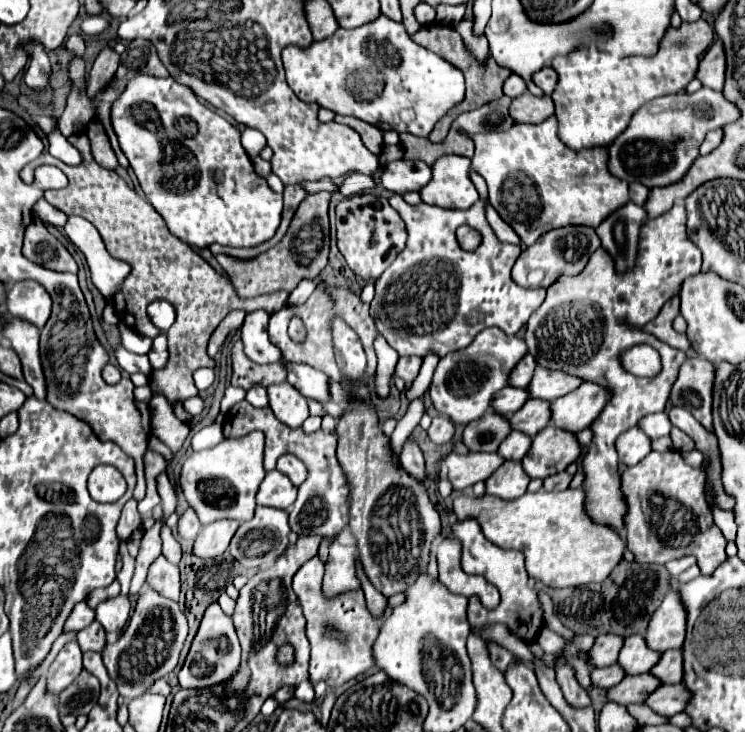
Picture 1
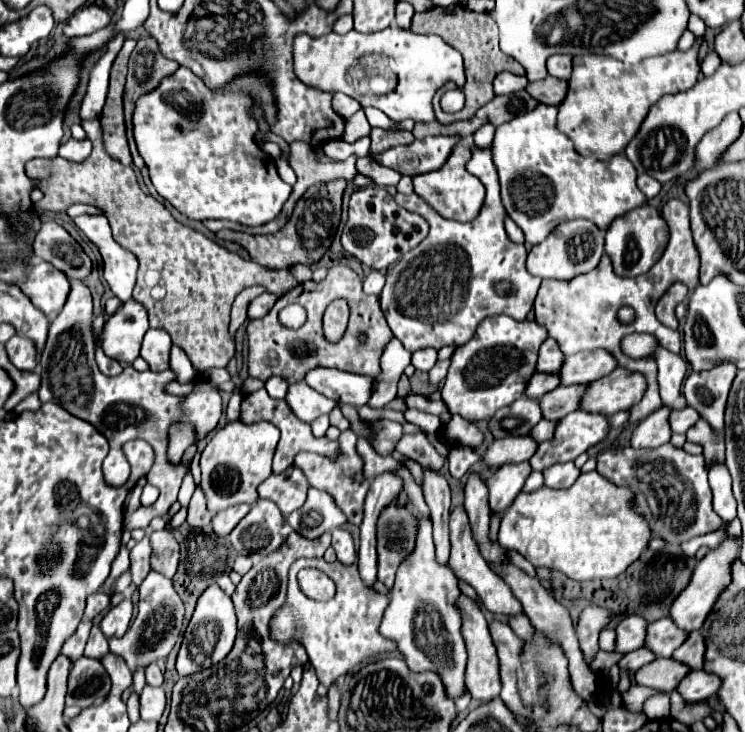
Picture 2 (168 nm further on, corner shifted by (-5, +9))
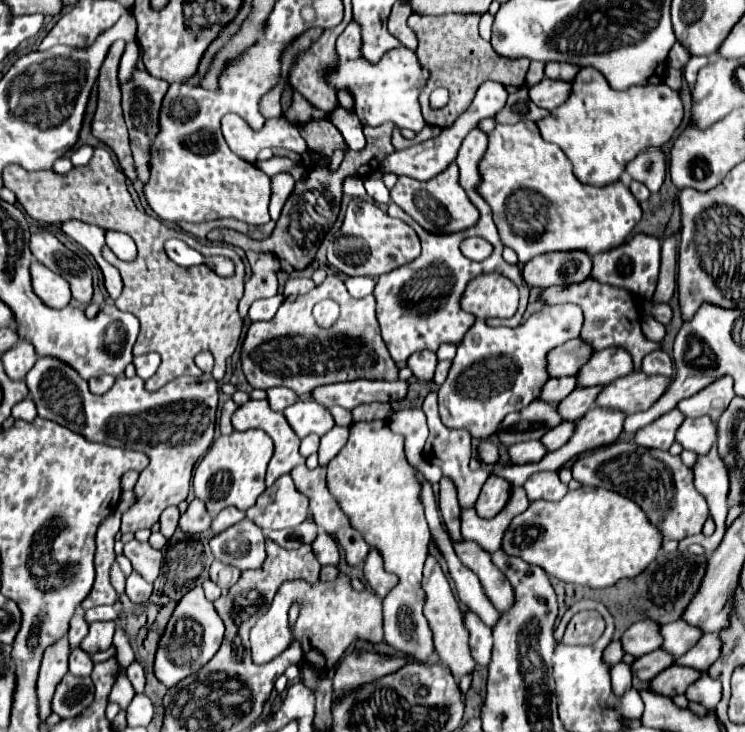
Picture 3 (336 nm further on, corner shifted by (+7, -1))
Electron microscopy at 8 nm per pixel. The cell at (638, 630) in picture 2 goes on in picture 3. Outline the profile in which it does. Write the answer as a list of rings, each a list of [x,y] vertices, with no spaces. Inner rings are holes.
[[[644,619],[644,621],[634,623],[622,637],[624,651],[634,657],[640,657],[640,655],[660,649],[660,643],[662,643],[660,623],[652,623],[652,619]]]

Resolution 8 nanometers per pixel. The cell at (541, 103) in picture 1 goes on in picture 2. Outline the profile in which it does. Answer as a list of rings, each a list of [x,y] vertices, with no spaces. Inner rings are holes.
[[[546,77],[542,81],[530,83],[526,89],[536,101],[540,101],[544,105],[560,105],[560,101],[564,101],[564,97],[566,97],[568,85],[562,79]]]

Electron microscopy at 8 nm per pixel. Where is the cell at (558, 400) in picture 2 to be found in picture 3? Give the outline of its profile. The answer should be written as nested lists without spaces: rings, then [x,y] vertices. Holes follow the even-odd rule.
[[[600,385],[596,387],[580,387],[578,391],[572,391],[572,395],[568,395],[560,405],[560,415],[564,415],[564,419],[568,421],[576,421],[580,419],[588,409],[594,407],[596,403],[596,395],[602,391]]]

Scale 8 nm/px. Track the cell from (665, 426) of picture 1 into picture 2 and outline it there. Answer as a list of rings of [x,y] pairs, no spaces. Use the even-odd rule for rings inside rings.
[[[686,407],[682,411],[672,411],[668,421],[670,421],[672,433],[686,433],[698,419],[700,419],[700,415],[692,407]]]

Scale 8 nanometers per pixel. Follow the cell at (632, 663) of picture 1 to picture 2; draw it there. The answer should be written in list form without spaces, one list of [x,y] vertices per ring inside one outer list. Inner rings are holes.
[[[670,617],[654,621],[648,625],[648,637],[644,641],[646,649],[652,649],[656,657],[672,657],[674,649],[686,639],[686,631],[678,629]]]

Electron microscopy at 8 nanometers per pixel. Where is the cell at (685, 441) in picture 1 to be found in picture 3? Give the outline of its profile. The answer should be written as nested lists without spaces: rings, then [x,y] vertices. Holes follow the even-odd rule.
[[[712,447],[712,451],[704,457],[698,457],[696,465],[694,465],[694,483],[696,489],[706,497],[708,507],[710,507],[710,515],[716,523],[716,531],[712,537],[686,537],[680,541],[680,549],[684,549],[686,545],[698,543],[706,549],[706,553],[712,553],[718,543],[722,541],[724,533],[726,533],[726,515],[728,515],[728,469],[724,465],[724,461],[720,459],[716,447]]]

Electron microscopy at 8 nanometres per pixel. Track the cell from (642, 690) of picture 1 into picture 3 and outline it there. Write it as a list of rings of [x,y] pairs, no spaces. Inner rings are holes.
[[[672,665],[672,667],[664,669],[660,675],[656,675],[656,679],[650,683],[650,689],[660,695],[674,697],[674,695],[684,693],[696,679],[700,679],[700,675],[704,675],[704,673],[696,671],[692,667]]]

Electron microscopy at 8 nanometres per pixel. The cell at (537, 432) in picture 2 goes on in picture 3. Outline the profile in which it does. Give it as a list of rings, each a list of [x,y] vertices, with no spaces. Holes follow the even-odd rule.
[[[564,421],[564,423],[560,423],[560,427],[550,429],[540,441],[548,447],[548,451],[556,451],[556,449],[560,449],[564,443],[568,443],[568,439],[572,437],[574,425],[576,425],[574,421]]]

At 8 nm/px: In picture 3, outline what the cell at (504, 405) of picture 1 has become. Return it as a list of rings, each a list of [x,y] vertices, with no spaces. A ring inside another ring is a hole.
[[[560,377],[560,379],[550,379],[544,385],[544,391],[540,395],[540,399],[548,401],[548,403],[560,403],[564,397],[568,397],[574,389],[576,389],[576,377]]]

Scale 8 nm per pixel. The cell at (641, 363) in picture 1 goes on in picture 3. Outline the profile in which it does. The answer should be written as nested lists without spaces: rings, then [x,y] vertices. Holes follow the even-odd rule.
[[[652,351],[652,355],[646,355],[642,359],[642,371],[650,373],[650,375],[666,375],[672,377],[674,375],[674,363],[672,357],[666,351]]]

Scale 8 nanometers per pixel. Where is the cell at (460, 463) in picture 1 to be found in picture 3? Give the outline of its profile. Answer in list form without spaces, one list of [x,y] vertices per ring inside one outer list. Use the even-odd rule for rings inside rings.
[[[524,441],[524,443],[516,443],[510,447],[510,459],[516,465],[524,465],[524,463],[536,463],[540,461],[544,455],[548,453],[548,449],[540,443],[540,441]]]

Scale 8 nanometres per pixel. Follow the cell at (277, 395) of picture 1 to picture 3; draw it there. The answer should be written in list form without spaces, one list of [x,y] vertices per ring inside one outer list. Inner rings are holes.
[[[316,401],[294,403],[284,411],[284,415],[300,439],[304,439],[306,435],[312,435],[312,433],[322,437],[334,427],[334,419],[328,413],[328,409]]]

